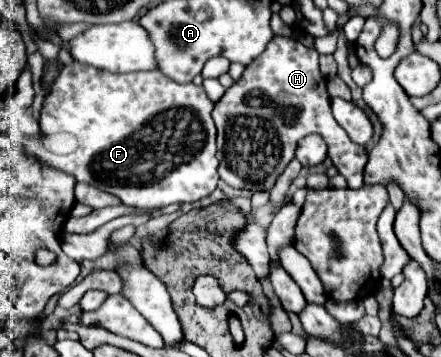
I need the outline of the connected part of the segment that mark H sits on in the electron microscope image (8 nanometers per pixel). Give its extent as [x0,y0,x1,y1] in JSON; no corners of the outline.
[213,36,367,190]

